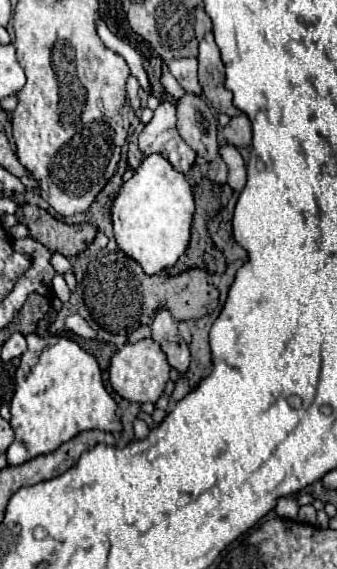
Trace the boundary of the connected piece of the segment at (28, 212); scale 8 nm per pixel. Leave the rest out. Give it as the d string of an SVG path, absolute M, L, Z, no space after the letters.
M20 205L16 219L30 229L30 235L36 241L42 241L42 245L46 245L52 253L62 253L68 259L80 255L96 237L94 225L62 223L36 205Z

